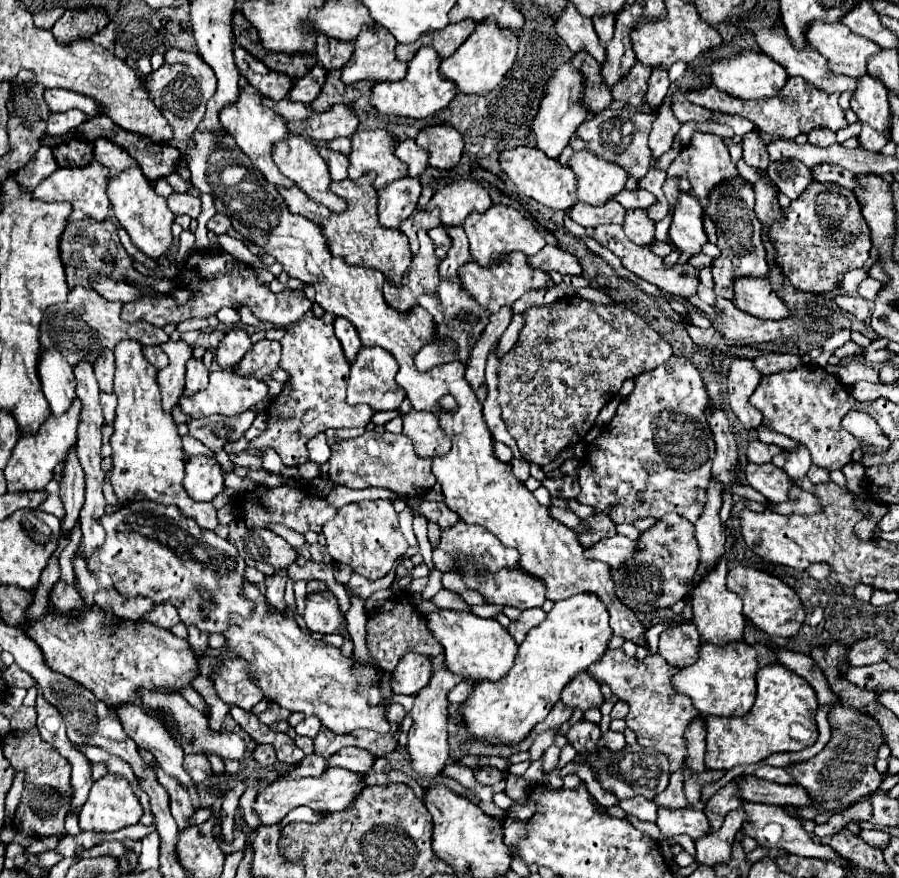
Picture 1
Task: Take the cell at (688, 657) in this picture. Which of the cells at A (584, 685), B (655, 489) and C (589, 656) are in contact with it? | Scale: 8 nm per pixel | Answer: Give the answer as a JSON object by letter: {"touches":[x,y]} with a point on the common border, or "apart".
{"A":"apart","B":"apart","C":"apart"}

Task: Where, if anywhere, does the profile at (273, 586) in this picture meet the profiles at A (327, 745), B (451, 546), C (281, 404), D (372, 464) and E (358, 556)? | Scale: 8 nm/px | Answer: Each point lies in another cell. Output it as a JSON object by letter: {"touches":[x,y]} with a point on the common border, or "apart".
{"A":"apart","B":"apart","C":"apart","D":"apart","E":"apart"}

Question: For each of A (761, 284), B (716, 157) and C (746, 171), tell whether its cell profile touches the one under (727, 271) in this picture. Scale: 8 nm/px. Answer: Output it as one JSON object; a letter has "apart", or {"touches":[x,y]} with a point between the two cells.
{"A":{"touches":[742,276]},"B":{"touches":[720,183]},"C":{"touches":[746,180]}}

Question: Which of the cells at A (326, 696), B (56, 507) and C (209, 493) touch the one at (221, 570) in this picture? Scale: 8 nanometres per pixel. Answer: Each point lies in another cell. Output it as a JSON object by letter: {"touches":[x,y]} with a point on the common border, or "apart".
{"A":{"touches":[244,596]},"B":"apart","C":"apart"}

